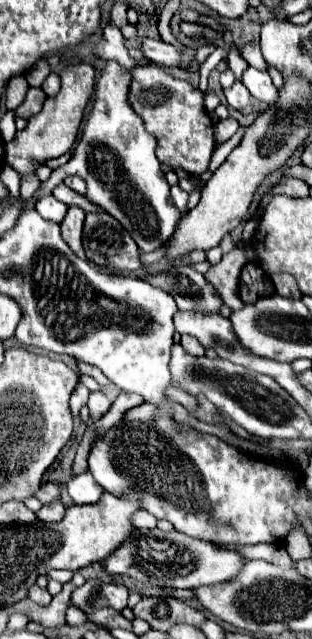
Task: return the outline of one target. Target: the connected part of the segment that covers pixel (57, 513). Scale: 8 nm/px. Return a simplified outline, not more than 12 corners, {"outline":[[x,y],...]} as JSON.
{"outline":[[54,500],[42,506],[36,516],[44,522],[58,522],[64,506]]}

